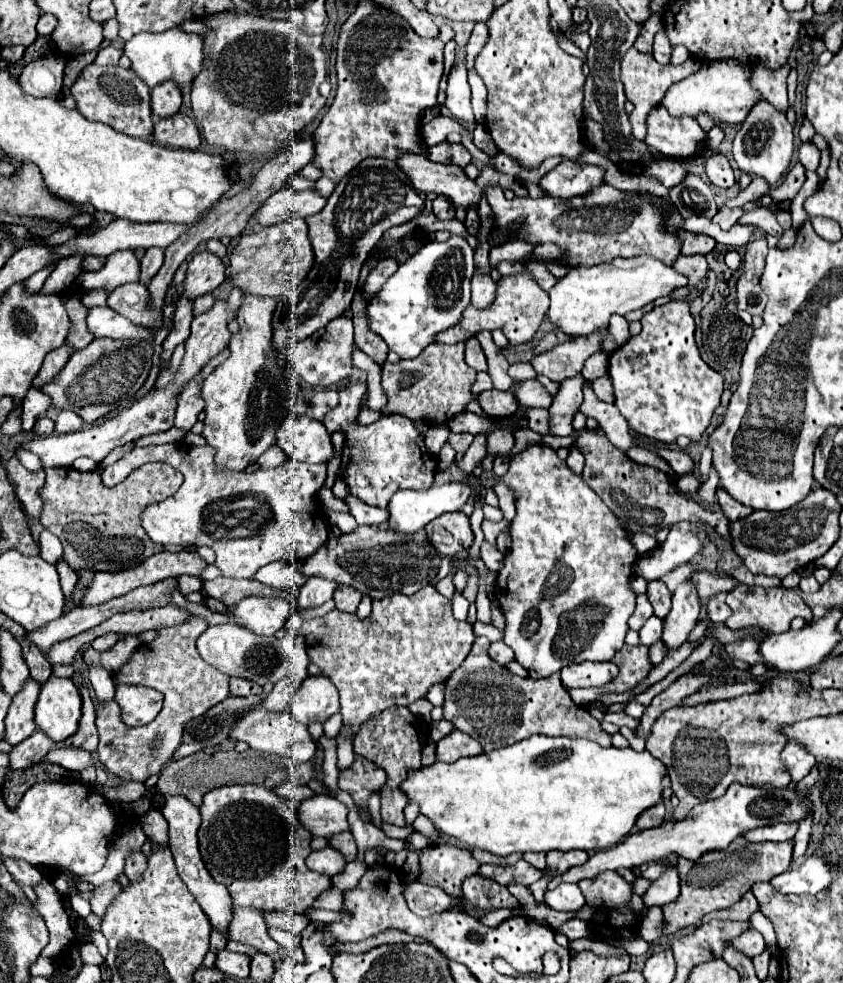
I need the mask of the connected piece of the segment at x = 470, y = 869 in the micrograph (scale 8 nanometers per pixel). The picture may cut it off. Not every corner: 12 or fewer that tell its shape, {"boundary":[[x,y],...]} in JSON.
{"boundary":[[457,843],[423,849],[421,883],[461,901],[479,861]]}

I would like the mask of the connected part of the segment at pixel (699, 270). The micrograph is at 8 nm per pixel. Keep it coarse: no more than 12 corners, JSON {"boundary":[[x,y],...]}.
{"boundary":[[679,255],[673,267],[689,279],[685,291],[673,299],[683,299],[707,275],[705,255]]}

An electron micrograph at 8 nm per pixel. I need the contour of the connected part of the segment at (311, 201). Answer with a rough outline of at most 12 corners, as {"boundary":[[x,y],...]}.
{"boundary":[[283,187],[253,215],[269,227],[291,217],[311,217],[327,205],[315,189]]}

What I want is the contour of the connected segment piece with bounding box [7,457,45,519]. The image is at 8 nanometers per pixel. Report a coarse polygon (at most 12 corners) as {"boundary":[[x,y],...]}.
{"boundary":[[17,457],[7,463],[9,481],[25,513],[41,513],[39,489],[43,471],[17,467]]}

